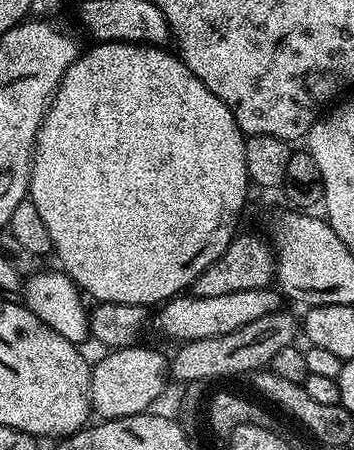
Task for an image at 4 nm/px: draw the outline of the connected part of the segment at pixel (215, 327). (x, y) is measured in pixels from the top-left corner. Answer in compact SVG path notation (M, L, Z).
M269 287L243 289L243 293L223 293L220 297L199 297L192 293L182 293L168 300L158 310L162 311L157 315L157 325L165 334L174 335L177 341L219 337L235 333L235 329L251 325L251 321L259 321L259 317L278 310L282 303L282 296Z

